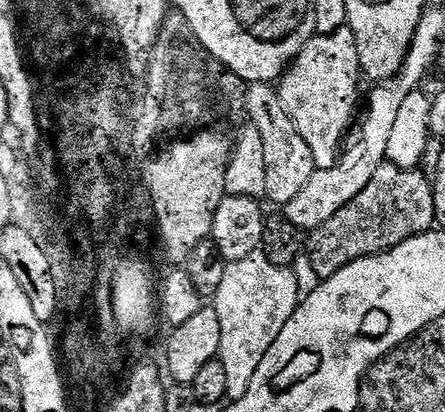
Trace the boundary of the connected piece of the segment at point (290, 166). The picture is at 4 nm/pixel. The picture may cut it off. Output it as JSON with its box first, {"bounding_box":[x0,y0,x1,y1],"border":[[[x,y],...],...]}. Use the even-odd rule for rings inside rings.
{"bounding_box":[246,83,317,207],"border":[[[252,83],[247,86],[246,104],[250,110],[247,124],[258,131],[262,139],[262,159],[264,160],[264,197],[272,200],[277,207],[283,207],[310,183],[312,174],[317,172],[314,155],[306,147],[306,139],[298,135],[298,127],[286,115],[280,102],[280,94],[271,84]]]}

